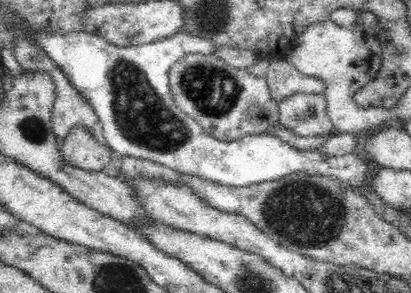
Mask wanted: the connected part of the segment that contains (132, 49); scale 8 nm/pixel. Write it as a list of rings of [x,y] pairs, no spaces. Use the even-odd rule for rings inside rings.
[[[179,31],[171,37],[157,40],[153,43],[129,44],[121,47],[110,43],[101,36],[83,32],[63,34],[49,32],[48,34],[25,35],[34,39],[53,58],[71,80],[71,83],[89,100],[99,119],[98,131],[104,137],[105,144],[122,156],[141,157],[155,163],[162,163],[175,171],[187,173],[222,186],[247,187],[256,183],[273,181],[287,177],[292,173],[306,171],[320,172],[321,175],[332,175],[341,181],[351,181],[355,189],[361,189],[367,164],[354,151],[344,156],[334,158],[319,158],[312,150],[301,151],[291,146],[279,137],[273,135],[245,135],[242,139],[222,141],[212,137],[205,128],[192,117],[189,117],[177,104],[170,90],[170,69],[180,59],[189,54],[211,55],[219,49],[212,39],[203,35],[189,35]]]

